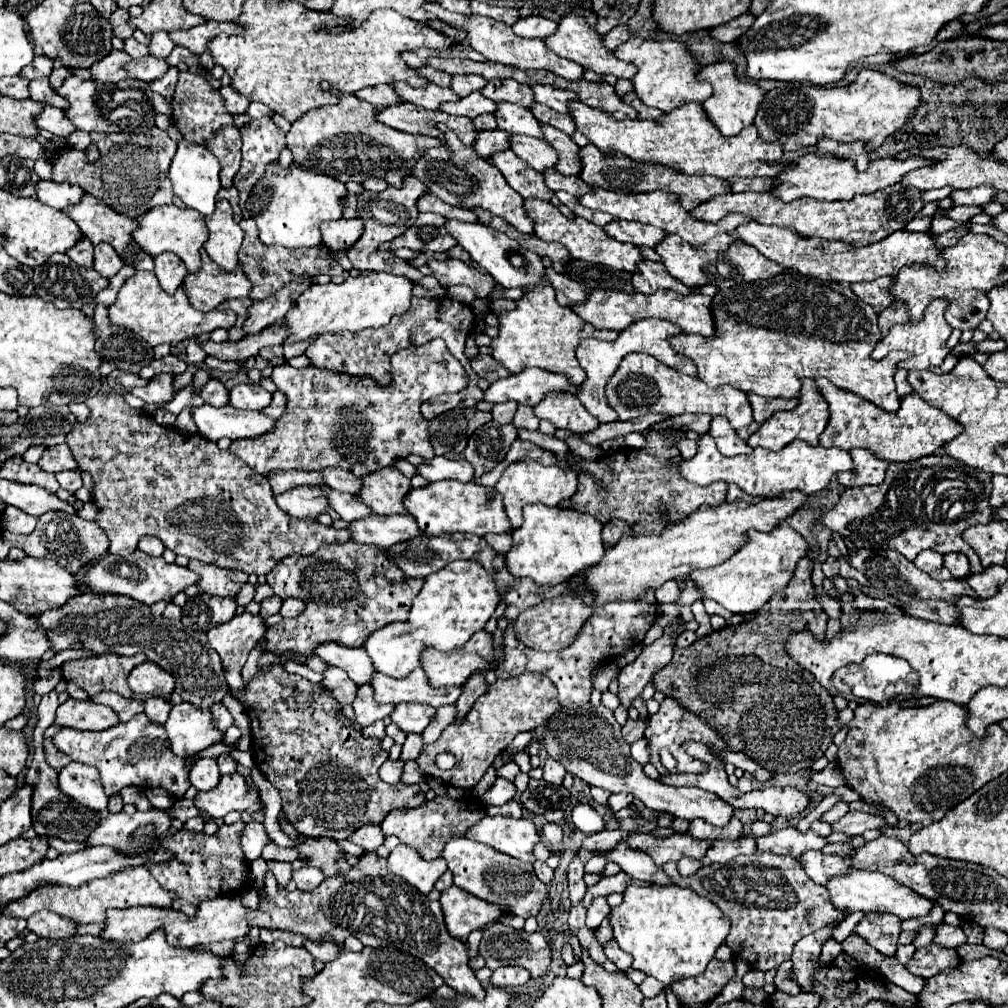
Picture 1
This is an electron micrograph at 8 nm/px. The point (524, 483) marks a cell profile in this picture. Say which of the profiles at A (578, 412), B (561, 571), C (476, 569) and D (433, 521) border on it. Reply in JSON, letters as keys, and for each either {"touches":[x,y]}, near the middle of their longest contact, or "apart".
{"A":"apart","B":{"touches":[533,503]},"C":"apart","D":{"touches":[504,507]}}

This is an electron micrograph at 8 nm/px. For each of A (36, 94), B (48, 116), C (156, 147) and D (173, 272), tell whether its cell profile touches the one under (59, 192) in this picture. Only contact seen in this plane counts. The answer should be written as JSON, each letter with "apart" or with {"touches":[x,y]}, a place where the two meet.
{"A":"apart","B":"apart","C":{"touches":[70,183]},"D":"apart"}

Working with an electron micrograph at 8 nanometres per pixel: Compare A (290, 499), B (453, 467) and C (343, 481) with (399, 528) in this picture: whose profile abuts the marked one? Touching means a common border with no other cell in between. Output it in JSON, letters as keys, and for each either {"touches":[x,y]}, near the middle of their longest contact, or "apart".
{"A":"apart","B":"apart","C":"apart"}

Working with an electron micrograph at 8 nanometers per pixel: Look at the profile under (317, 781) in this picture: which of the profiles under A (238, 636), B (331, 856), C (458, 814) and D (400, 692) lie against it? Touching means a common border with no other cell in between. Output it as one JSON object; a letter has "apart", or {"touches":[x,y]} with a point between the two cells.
{"A":{"touches":[241,689]},"B":{"touches":[323,837]},"C":{"touches":[403,807]},"D":"apart"}

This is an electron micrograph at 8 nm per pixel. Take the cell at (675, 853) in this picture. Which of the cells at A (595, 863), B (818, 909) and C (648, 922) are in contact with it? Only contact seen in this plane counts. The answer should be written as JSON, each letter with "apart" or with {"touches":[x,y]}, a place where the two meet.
{"A":"apart","B":{"touches":[668,861]},"C":"apart"}

